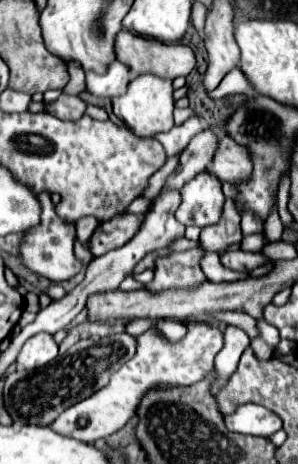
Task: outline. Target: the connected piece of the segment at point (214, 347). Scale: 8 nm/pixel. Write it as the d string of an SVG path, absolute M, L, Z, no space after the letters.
M184 320L186 336L178 342L170 342L160 336L154 328L136 336L136 354L110 378L110 382L94 392L86 400L74 404L64 410L54 422L52 428L62 434L82 442L94 444L100 438L108 438L122 430L132 416L136 416L138 404L150 390L156 388L176 388L176 386L192 386L204 380L204 374L214 370L214 356L222 350L224 334L218 326L200 320Z

